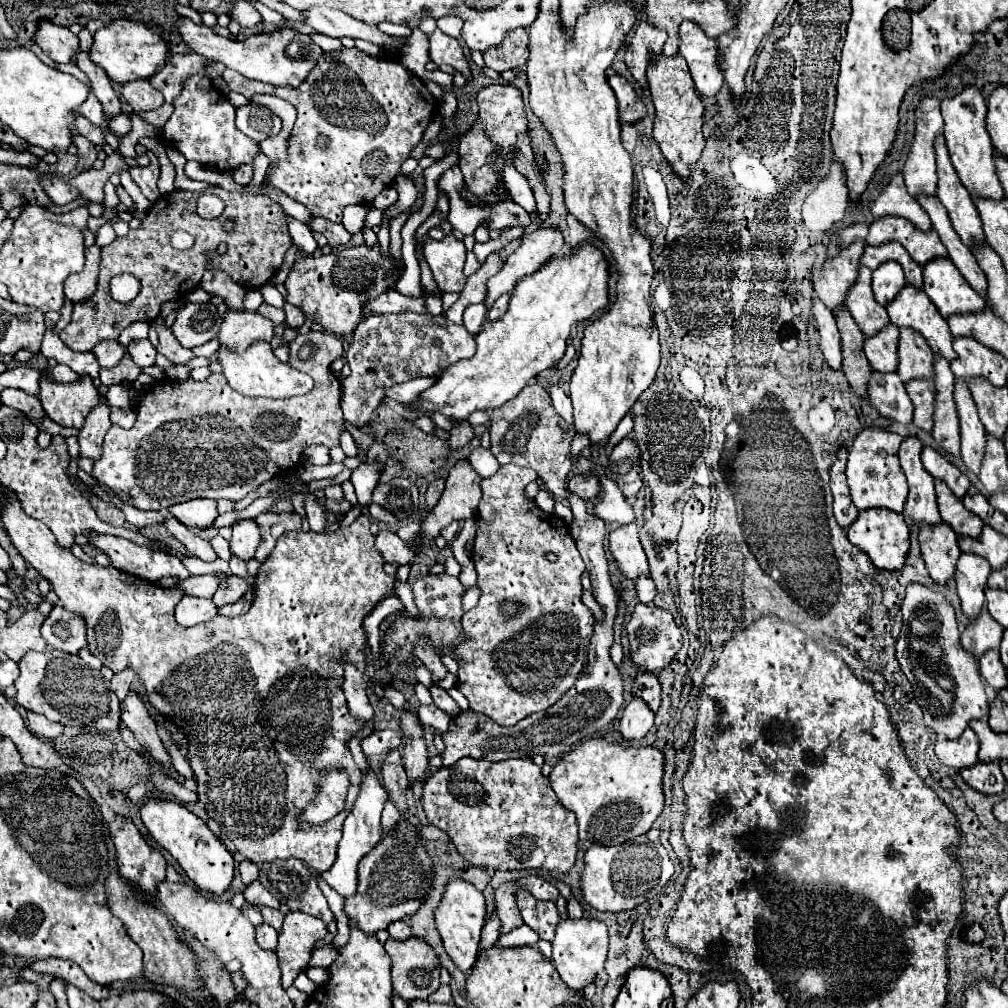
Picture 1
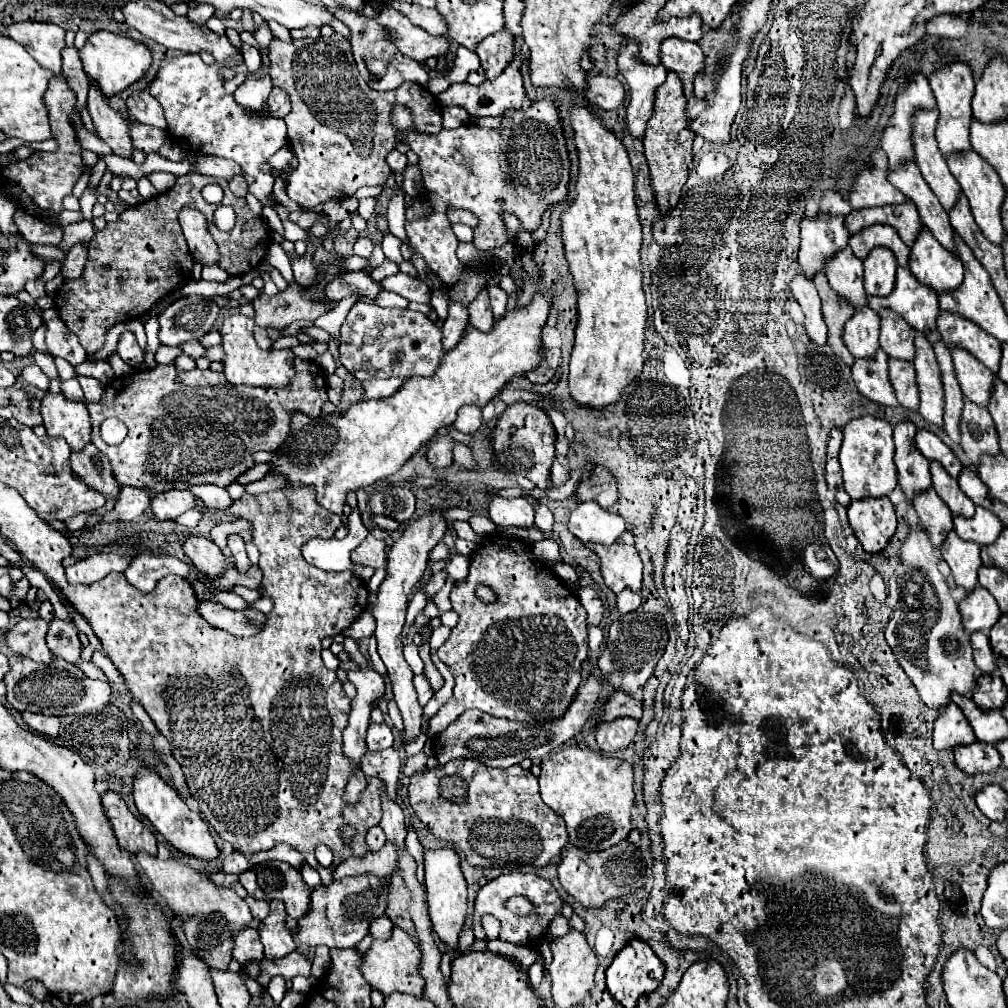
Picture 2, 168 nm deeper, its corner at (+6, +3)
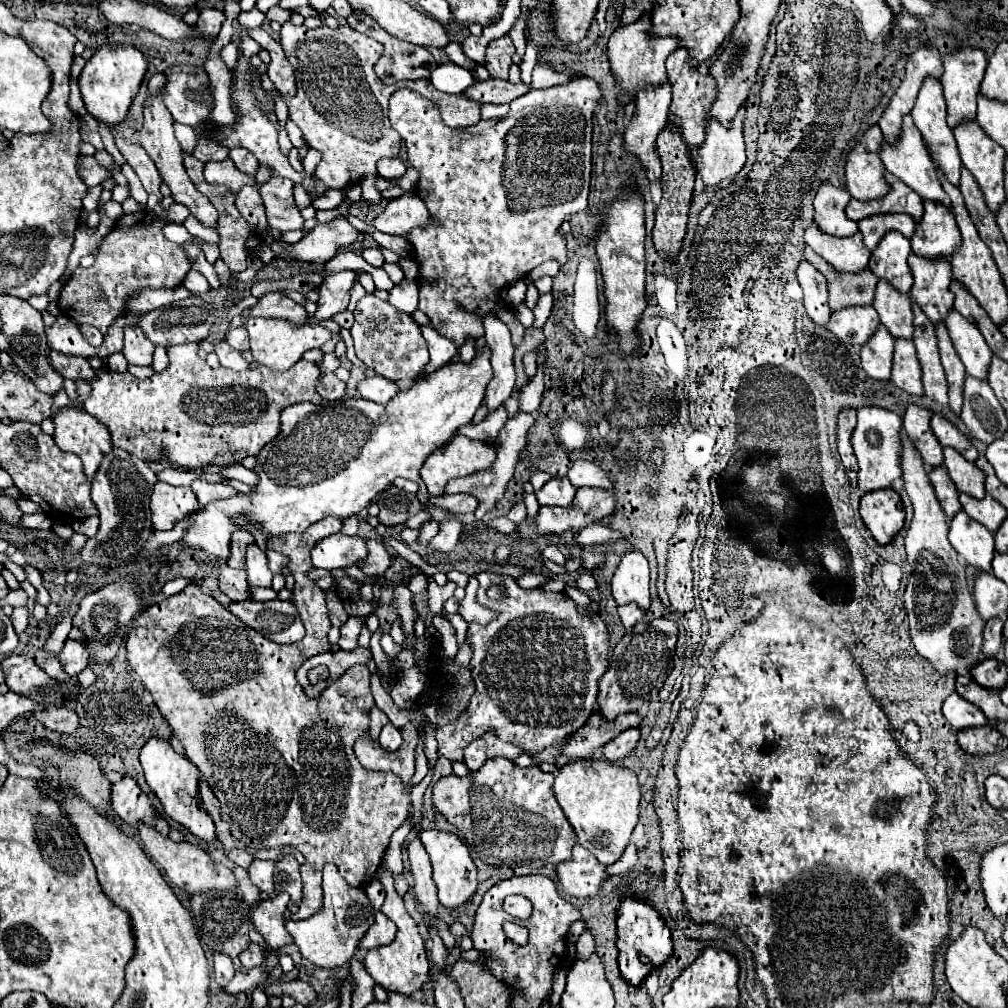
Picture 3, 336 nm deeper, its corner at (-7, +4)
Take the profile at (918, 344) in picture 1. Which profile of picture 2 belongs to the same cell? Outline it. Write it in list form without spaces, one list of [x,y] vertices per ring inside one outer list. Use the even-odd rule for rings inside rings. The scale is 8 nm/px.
[[[879,310],[879,316],[881,316],[879,344],[885,350],[885,354],[895,360],[913,362],[915,352],[913,334],[917,332],[909,328],[909,324],[905,324],[905,320],[901,320],[901,316],[897,316],[897,312],[893,310]]]

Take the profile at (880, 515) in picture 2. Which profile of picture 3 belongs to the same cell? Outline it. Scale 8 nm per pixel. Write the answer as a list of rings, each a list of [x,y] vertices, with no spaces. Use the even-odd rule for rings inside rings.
[[[894,489],[862,495],[860,515],[880,545],[890,543],[904,525],[904,505]]]

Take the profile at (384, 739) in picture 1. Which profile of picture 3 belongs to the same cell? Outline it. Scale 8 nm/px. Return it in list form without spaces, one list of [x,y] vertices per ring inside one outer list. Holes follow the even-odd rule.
[[[392,723],[384,725],[382,727],[382,733],[378,737],[382,749],[386,751],[396,751],[400,745],[402,745],[402,735],[400,735],[400,729],[396,729]]]

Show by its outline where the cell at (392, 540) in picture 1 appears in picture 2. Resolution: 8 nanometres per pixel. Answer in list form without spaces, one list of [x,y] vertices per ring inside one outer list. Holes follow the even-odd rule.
[[[371,534],[351,552],[351,558],[355,564],[361,566],[373,566],[373,568],[383,568],[387,560],[387,544],[383,540],[373,538]]]

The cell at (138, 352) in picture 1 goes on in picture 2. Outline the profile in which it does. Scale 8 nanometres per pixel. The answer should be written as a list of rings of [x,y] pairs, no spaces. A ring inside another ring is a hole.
[[[123,332],[117,344],[117,352],[123,358],[123,362],[127,362],[129,366],[141,366],[145,360],[145,352],[139,348],[137,338],[133,332]]]

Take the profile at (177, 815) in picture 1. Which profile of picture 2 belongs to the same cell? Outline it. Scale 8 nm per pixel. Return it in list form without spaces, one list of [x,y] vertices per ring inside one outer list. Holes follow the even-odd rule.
[[[139,770],[137,772],[137,778],[135,778],[135,784],[133,784],[133,800],[135,800],[135,806],[137,810],[151,820],[153,828],[173,846],[177,848],[179,852],[187,854],[187,856],[193,856],[193,858],[199,858],[199,860],[205,860],[205,862],[211,862],[211,860],[217,860],[219,858],[219,848],[209,832],[209,826],[199,818],[197,812],[193,812],[181,798],[179,794],[167,786],[153,770]]]

